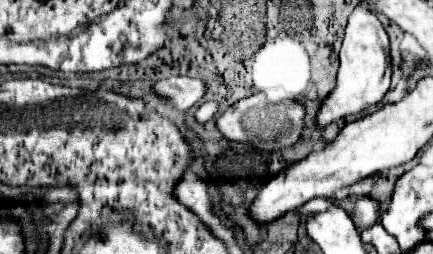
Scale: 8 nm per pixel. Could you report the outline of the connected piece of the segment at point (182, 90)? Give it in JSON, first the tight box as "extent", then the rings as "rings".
{"extent":[153,76,205,112],"rings":[[[171,76],[167,80],[159,80],[153,84],[153,92],[167,100],[175,110],[185,112],[191,106],[199,102],[199,98],[205,92],[205,84],[197,78],[185,78],[185,76]]]}

